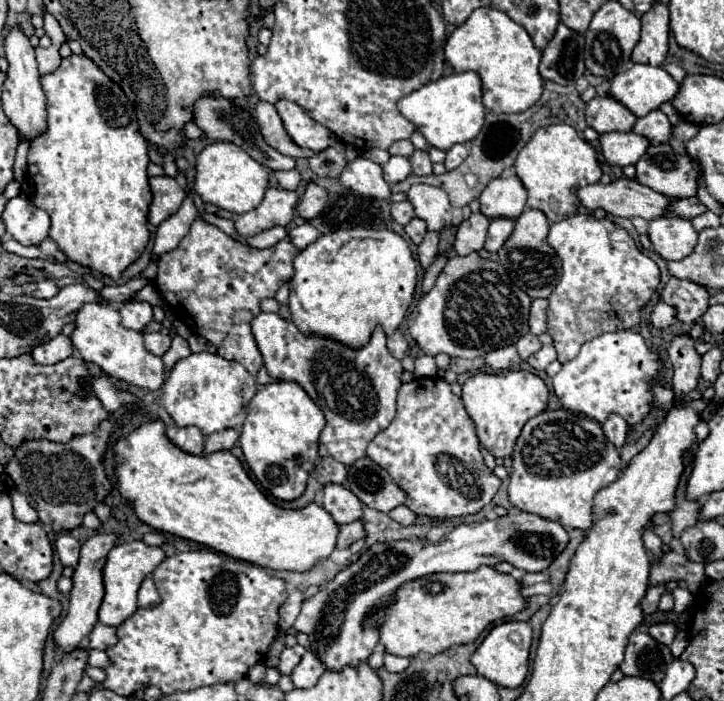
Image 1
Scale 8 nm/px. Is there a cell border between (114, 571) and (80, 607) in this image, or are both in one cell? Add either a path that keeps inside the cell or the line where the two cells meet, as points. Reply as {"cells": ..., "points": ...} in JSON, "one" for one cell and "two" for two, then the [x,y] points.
{"cells":"two","points":[[99,622],[99,608],[101,608],[103,598],[105,597],[103,568],[107,563],[109,552],[118,542]]}

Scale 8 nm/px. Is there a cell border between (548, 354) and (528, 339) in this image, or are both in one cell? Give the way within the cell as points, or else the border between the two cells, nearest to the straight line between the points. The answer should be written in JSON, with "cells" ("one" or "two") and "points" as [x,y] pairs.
{"cells":"two","points":[[525,363],[529,359],[529,356],[532,356],[533,354],[535,354],[535,352],[538,352],[542,348],[542,345]]}

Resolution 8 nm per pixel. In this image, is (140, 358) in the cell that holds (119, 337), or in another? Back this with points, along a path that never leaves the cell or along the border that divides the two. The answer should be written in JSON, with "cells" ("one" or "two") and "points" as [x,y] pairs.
{"cells":"one","points":[[133,358]]}

